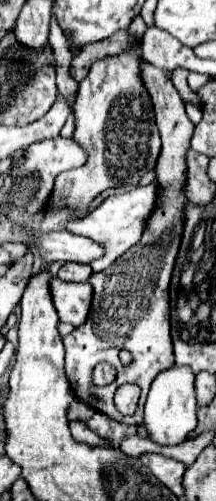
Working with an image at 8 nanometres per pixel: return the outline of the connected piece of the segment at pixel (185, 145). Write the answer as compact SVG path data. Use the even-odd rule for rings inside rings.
M143 63L141 71L143 83L155 107L157 127L161 135L161 153L155 167L155 181L159 189L157 211L153 211L153 215L149 217L149 223L145 225L145 235L139 239L137 245L125 251L105 271L93 273L89 277L89 283L93 287L93 307L89 309L89 319L81 327L75 327L67 337L63 337L65 375L73 395L79 401L87 403L91 409L127 425L139 425L143 421L143 403L153 379L173 365L173 345L169 333L169 281L185 223L185 155L191 149L191 135L195 129L193 123L187 119L185 105L177 89L173 87L167 71L157 69L149 63ZM115 349L131 351L133 363L129 367L123 367L119 363L119 353L107 353ZM103 361L115 365L117 379L109 387L89 387L93 367ZM123 383L135 383L141 387L141 397L133 415L121 415L113 405L113 395Z

